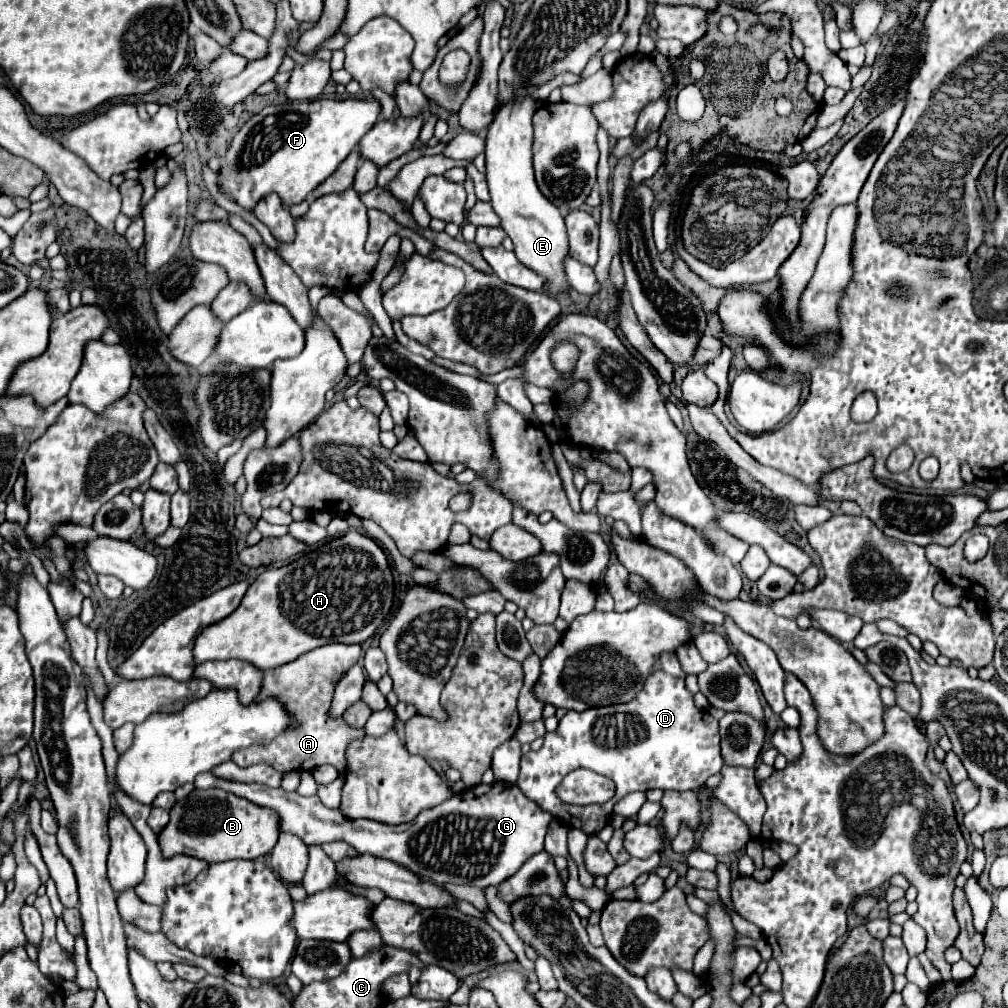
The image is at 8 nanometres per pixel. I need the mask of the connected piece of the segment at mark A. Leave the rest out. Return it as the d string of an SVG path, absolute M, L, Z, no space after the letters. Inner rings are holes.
M324 645L320 649L314 649L310 653L304 653L302 657L294 659L292 663L286 663L282 667L264 671L262 679L262 693L254 699L264 701L264 699L280 699L298 725L290 725L286 733L280 733L272 745L252 745L246 749L238 749L234 753L234 763L238 767L250 767L256 763L266 763L272 765L276 771L314 771L318 765L330 763L334 765L340 773L346 769L346 747L352 739L364 737L364 729L354 729L348 727L344 719L330 719L326 713L330 711L330 701L334 697L334 685L342 679L342 675L360 659L362 647L360 645Z

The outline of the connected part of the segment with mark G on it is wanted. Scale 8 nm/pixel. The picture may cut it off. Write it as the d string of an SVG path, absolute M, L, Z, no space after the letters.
M212 771L200 773L196 777L194 785L198 789L218 787L218 789L224 789L238 797L244 797L244 799L252 801L254 805L272 809L280 819L280 831L290 831L290 833L298 835L306 845L322 845L326 841L344 841L350 847L354 847L358 853L374 853L376 857L390 859L390 861L410 869L412 873L416 873L418 877L422 877L426 881L432 881L432 883L436 881L438 885L454 883L454 885L474 885L480 889L486 889L488 885L500 885L510 875L514 875L528 857L532 857L534 853L544 849L544 835L548 831L548 823L552 821L550 813L546 813L544 809L540 809L540 805L536 805L534 801L524 797L524 793L518 789L516 783L506 785L502 781L494 781L490 785L480 783L474 789L456 793L450 799L446 799L444 803L418 813L418 817L410 825L386 825L386 823L380 823L374 819L346 819L338 809L330 809L330 807L322 805L318 795L302 797L296 791L284 791L282 787L272 789L268 785L258 785L258 783L226 781L226 779L218 779Z

